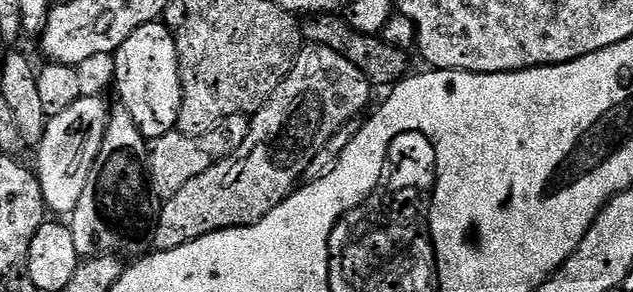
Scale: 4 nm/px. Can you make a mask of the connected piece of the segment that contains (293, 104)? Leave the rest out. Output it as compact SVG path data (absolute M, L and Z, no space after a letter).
M308 44L300 49L298 58L286 74L286 78L270 94L267 102L251 117L246 142L238 146L236 153L206 170L206 174L198 174L198 178L186 182L178 194L163 201L156 217L156 233L152 239L155 251L178 250L178 246L186 246L206 234L221 232L227 228L245 228L256 224L270 210L277 208L287 196L301 183L306 166L314 162L314 154L346 126L346 122L357 119L360 111L368 104L374 85L354 62L350 62L342 54L330 50L326 46Z

